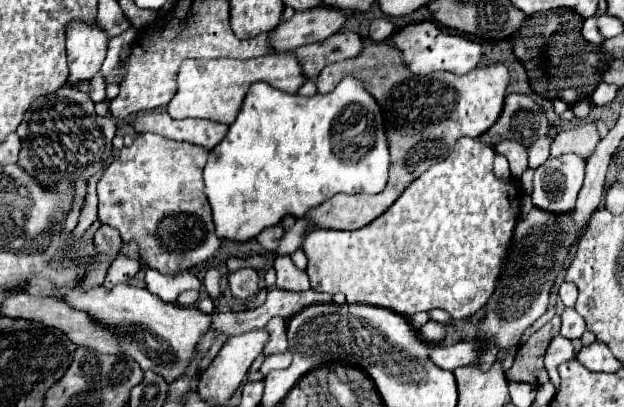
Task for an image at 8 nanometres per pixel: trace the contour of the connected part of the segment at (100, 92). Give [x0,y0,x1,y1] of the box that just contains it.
[90,74,106,102]

